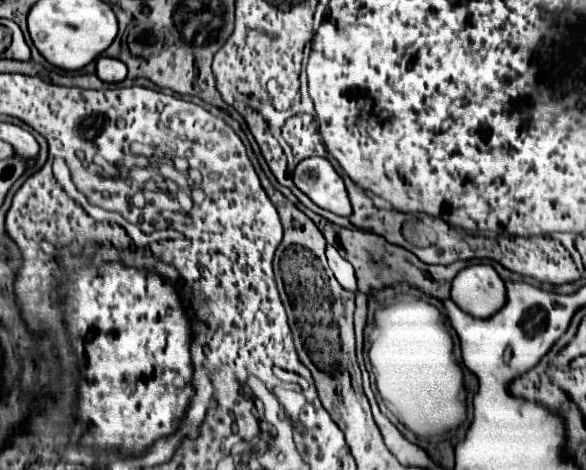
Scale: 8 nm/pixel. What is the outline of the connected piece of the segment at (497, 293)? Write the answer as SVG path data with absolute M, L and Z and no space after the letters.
M488 264L468 266L452 282L452 300L464 312L478 318L488 318L498 312L506 302L504 292L500 276Z

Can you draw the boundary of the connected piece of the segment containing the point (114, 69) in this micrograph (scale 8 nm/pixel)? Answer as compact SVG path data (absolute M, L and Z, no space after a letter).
M100 56L96 60L96 74L104 82L122 82L126 78L126 64L116 58Z

